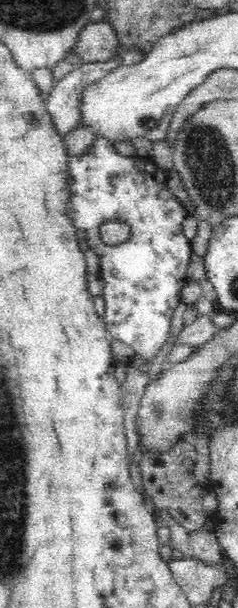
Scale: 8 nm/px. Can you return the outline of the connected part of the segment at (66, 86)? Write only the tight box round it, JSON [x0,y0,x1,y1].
[45,56,121,137]

